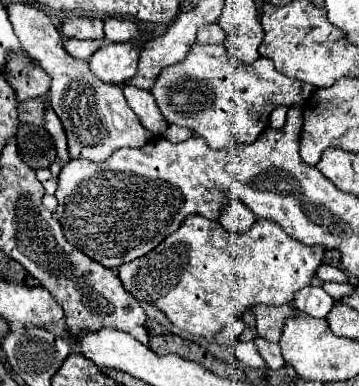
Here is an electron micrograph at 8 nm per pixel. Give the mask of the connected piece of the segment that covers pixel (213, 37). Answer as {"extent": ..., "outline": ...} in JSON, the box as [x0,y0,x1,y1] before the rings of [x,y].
{"extent":[197,24,225,44],"outline":[[[219,24],[201,26],[199,32],[197,32],[197,42],[199,44],[223,44],[223,38],[225,38],[225,32]]]}

